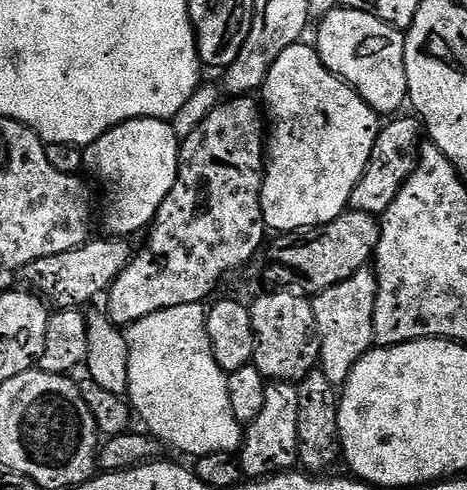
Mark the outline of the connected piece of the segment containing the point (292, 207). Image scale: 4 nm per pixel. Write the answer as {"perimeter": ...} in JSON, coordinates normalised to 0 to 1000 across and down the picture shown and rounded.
{"perimeter":[[[655,88],[621,92],[593,112],[593,129],[576,137],[576,153],[563,171],[559,206],[576,249],[576,278],[567,288],[567,343],[555,412],[574,469],[627,476],[634,467],[694,459],[745,433],[756,382],[764,382],[790,333],[790,316],[799,316],[799,292],[816,261],[814,233],[792,222],[743,167],[700,143],[683,118],[681,98],[666,94],[664,100]]]}

